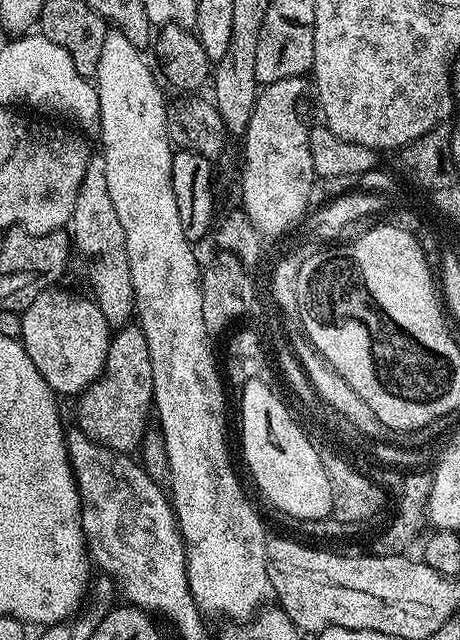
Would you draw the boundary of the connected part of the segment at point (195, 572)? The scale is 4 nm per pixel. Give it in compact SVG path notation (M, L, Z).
M114 28L108 29L105 36L105 48L101 48L101 64L97 66L97 72L94 76L94 81L97 83L99 91L99 128L97 137L103 141L101 157L105 160L105 176L109 183L109 197L113 200L113 208L117 208L117 220L121 220L121 228L125 228L125 248L129 256L129 268L131 269L131 279L133 280L137 324L149 344L149 354L153 360L153 396L155 397L153 410L157 418L159 414L160 427L158 426L158 429L162 433L165 452L167 453L167 473L169 475L169 483L171 482L169 496L175 507L175 517L179 519L179 532L183 535L183 541L187 547L189 588L193 592L193 600L197 604L197 608L204 616L211 617L212 614L215 618L231 618L227 620L235 624L242 624L254 619L255 615L268 605L269 599L273 594L269 572L267 571L269 531L263 526L260 511L256 508L254 510L251 507L251 502L247 499L247 494L243 491L243 486L239 483L239 478L235 475L234 468L231 467L231 458L227 455L227 438L223 435L223 384L225 385L225 382L221 377L220 367L218 365L215 367L215 354L211 351L212 339L208 335L204 317L202 316L201 263L199 264L198 260L195 259L196 247L185 236L185 232L181 232L181 216L177 216L177 196L173 196L173 180L171 179L173 143L171 137L167 134L167 108L169 102L168 99L163 99L164 87L161 85L160 79L157 77L157 74L157 79L155 79L155 74L151 71L150 64L143 58L146 58L144 51L133 48L131 41L127 40L122 32Z

